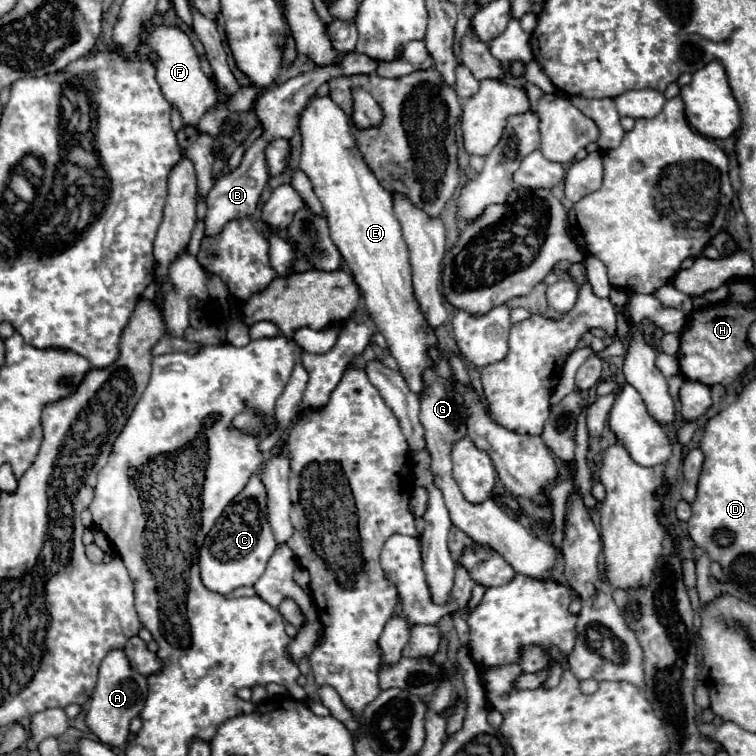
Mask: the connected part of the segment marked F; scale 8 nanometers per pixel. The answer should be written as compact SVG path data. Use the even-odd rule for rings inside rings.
M160 25L156 29L150 31L148 35L148 41L144 45L144 49L140 53L150 53L150 51L156 51L160 61L154 63L156 69L158 69L158 83L162 87L162 93L164 97L168 99L168 103L172 103L174 107L178 107L182 119L186 125L198 125L198 119L202 117L202 113L206 109L210 109L214 105L214 101L220 97L214 83L202 73L200 69L200 59L188 39L186 33L182 33L178 27L174 25Z

